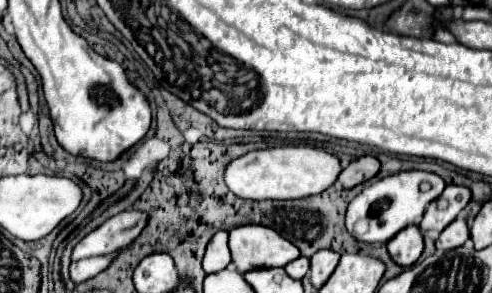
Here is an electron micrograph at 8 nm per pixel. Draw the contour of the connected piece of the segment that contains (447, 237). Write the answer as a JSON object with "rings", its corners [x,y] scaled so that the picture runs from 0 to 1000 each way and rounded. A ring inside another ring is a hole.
{"rings":[[[929,741],[888,816],[888,850],[913,857],[925,843],[937,843],[953,816],[953,775],[941,741]]]}

